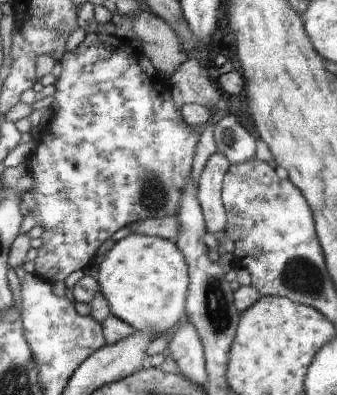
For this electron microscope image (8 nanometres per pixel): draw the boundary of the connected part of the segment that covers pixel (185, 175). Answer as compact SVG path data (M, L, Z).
M94 31L87 33L79 46L61 56L62 72L55 84L56 91L52 97L57 100L59 106L57 106L57 110L53 111L48 125L41 131L41 138L37 141L37 150L28 157L27 164L34 180L33 188L30 191L33 193L37 210L31 211L25 206L22 206L21 210L24 212L24 216L32 212L35 218L40 220L37 224L40 224L43 228L43 233L37 242L38 254L34 259L35 274L50 284L59 282L59 280L64 281L75 270L83 270L89 264L89 260L95 256L97 248L119 228L149 217L176 217L180 209L183 189L186 188L191 168L193 168L193 156L195 156L195 145L199 139L199 134L193 131L193 127L190 127L183 120L182 112L176 107L168 84L162 79L159 81L151 80L139 68L139 62L133 56L134 47L125 48L119 38L115 38L115 42L119 42L121 46L113 46L113 42L107 42L107 44L101 42L101 38L95 38Z

